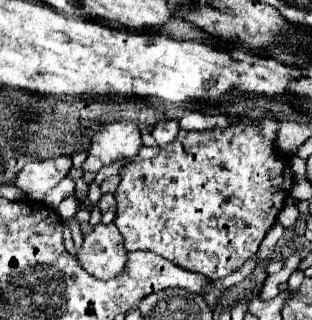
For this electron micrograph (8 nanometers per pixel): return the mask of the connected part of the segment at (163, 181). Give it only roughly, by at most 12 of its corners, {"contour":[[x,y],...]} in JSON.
{"contour":[[263,109],[121,167],[127,251],[223,279],[293,187]]}

